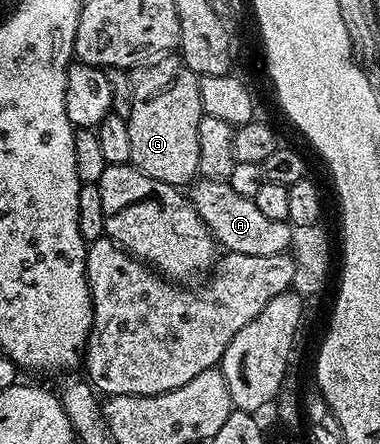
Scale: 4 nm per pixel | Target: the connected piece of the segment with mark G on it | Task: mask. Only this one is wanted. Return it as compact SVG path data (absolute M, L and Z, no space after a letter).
M161 57L139 68L132 75L132 112L127 117L131 166L177 189L191 184L200 170L198 125L204 115L199 78L179 58Z

